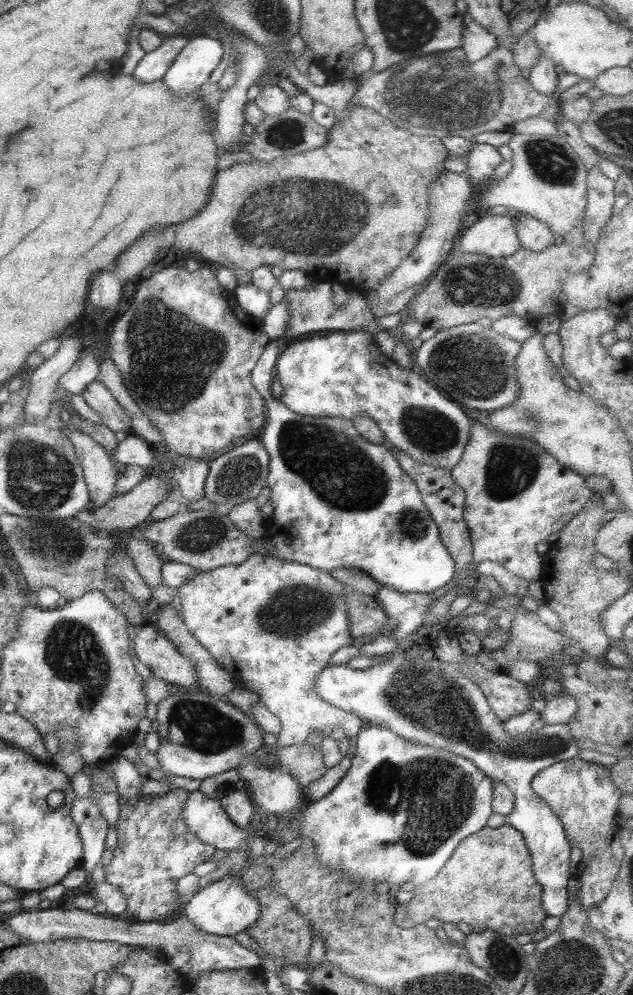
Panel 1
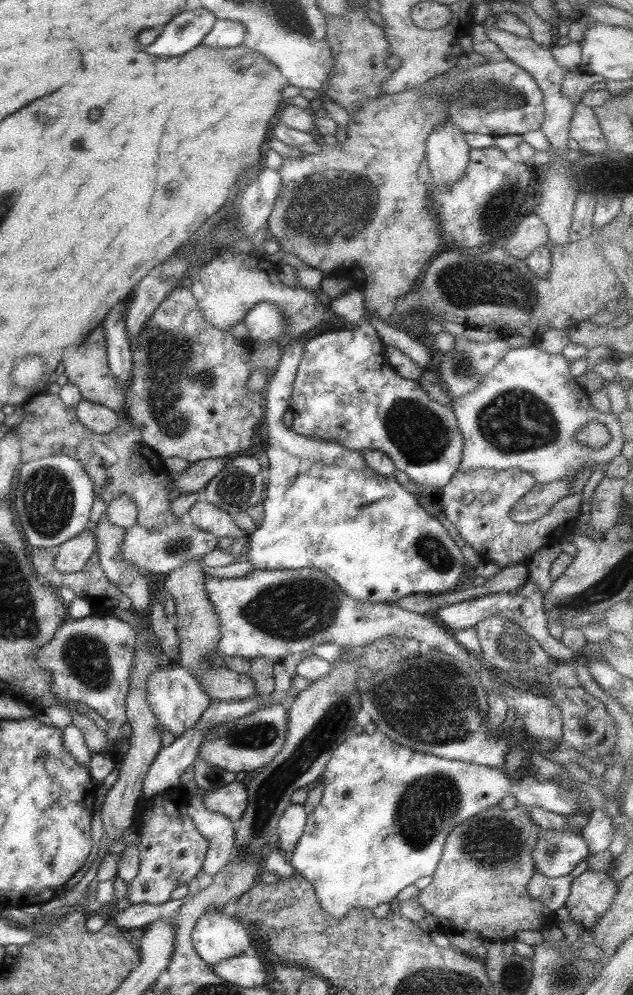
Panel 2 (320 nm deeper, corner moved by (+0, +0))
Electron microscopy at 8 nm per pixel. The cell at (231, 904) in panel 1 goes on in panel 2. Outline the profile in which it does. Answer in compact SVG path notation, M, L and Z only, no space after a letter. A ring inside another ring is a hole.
M210 910L204 912L194 924L191 942L195 952L201 960L211 966L223 962L232 956L250 953L253 937L250 931L241 924L234 915L225 915L221 910Z

